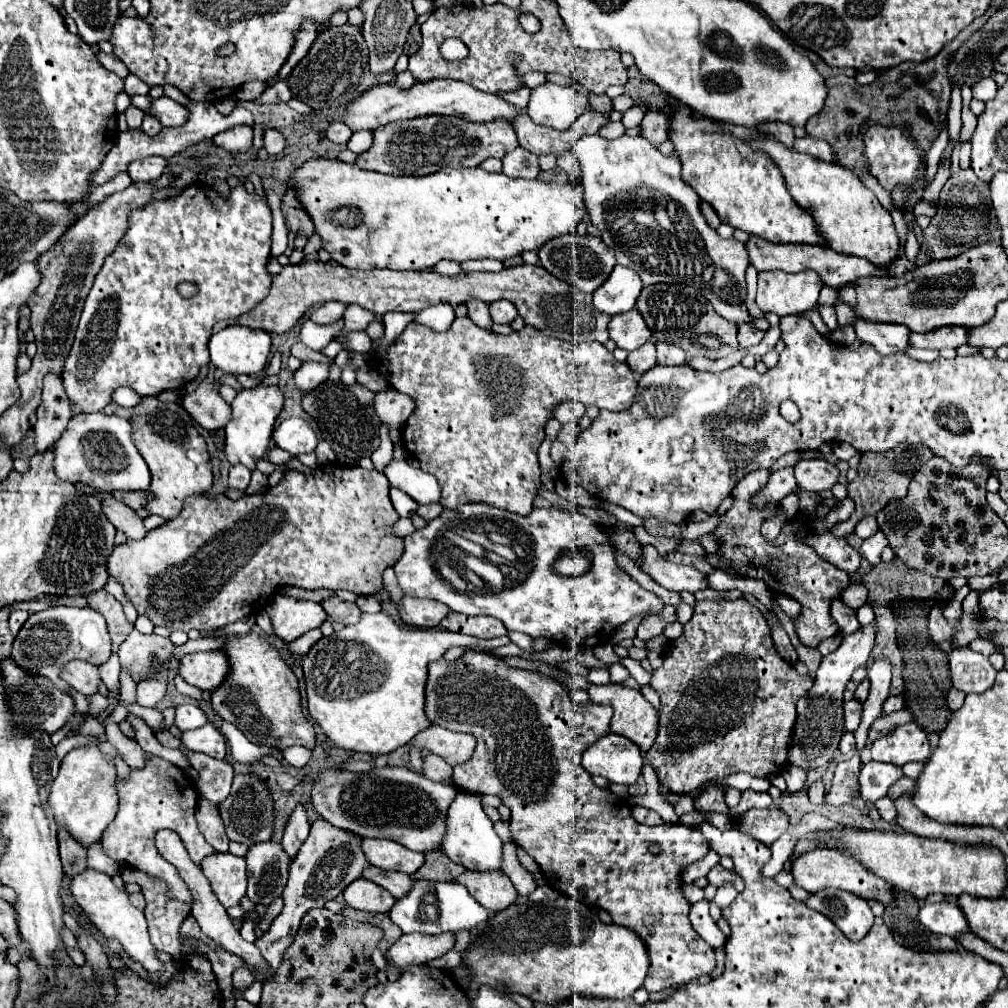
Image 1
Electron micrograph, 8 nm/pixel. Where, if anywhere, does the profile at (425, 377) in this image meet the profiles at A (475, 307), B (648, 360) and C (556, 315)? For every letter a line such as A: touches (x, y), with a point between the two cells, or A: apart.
A: touches (477, 325)
B: touches (631, 369)
C: touches (563, 339)

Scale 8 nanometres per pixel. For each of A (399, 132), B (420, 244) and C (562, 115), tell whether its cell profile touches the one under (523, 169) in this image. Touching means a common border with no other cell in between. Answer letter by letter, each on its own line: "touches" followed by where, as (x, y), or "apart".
A: touches (510, 150)
B: touches (517, 176)
C: apart

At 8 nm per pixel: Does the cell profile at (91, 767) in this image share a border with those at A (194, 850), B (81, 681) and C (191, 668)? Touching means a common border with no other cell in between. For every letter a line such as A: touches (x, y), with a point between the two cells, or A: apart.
A: touches (116, 810)
B: apart
C: apart

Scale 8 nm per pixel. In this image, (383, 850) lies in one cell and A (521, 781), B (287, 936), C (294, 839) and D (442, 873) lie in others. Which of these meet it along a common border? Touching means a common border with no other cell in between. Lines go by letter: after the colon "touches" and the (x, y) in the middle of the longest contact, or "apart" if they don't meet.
A: apart
B: touches (364, 854)
C: apart
D: touches (421, 865)

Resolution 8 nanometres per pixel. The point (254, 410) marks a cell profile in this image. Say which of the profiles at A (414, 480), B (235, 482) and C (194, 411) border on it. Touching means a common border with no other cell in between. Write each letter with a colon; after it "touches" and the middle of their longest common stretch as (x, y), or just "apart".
A: apart
B: touches (243, 466)
C: touches (231, 417)

